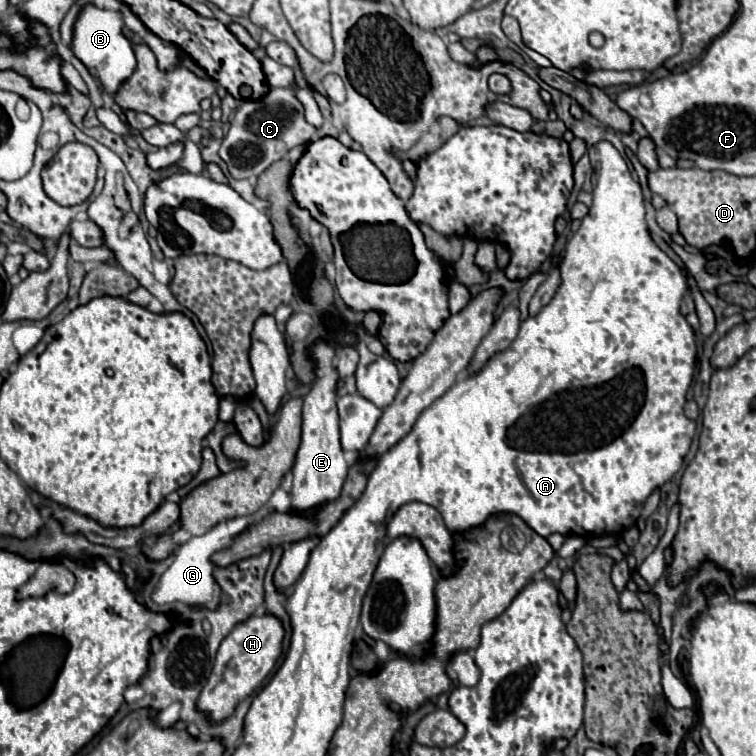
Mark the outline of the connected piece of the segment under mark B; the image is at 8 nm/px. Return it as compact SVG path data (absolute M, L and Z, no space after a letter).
M87 3L85 7L81 7L77 15L77 21L73 25L71 51L89 69L89 73L99 79L103 93L109 97L115 97L115 93L135 73L135 67L137 67L133 41L125 35L123 13L99 9L93 3Z

